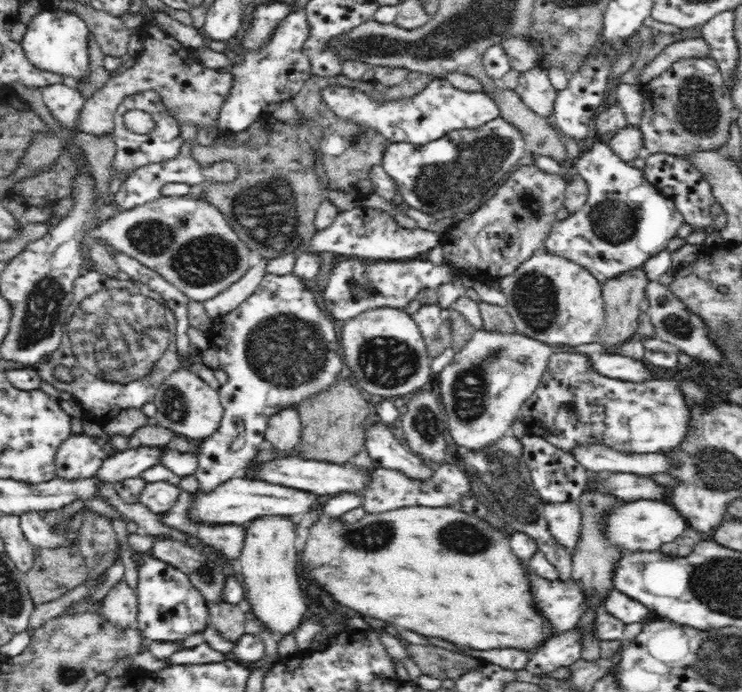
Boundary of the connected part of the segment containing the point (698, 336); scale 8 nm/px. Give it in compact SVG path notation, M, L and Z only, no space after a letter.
M650 281L645 292L649 300L649 309L646 313L654 325L656 338L673 344L694 360L702 360L706 364L718 364L720 366L722 351L718 350L718 347L714 346L714 341L708 337L706 323L702 322L700 316L690 312L688 307L676 298L668 287L662 286L659 281Z

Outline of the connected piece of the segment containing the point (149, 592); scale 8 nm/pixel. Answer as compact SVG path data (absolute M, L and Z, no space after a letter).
M150 551L142 552L137 562L137 623L143 636L152 641L183 641L203 632L209 626L208 601L201 595L190 579L181 570L155 558Z

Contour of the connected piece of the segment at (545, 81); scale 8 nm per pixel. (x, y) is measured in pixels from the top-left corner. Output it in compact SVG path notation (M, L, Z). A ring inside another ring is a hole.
M538 67L521 73L515 91L522 102L541 117L553 114L557 90L550 83L548 68Z

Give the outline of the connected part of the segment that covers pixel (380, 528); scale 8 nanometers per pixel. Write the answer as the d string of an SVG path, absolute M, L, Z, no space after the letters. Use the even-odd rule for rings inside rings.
M410 506L409 508L398 508L397 510L382 512L379 514L366 514L364 518L348 526L342 526L338 522L332 524L324 524L324 522L316 522L312 528L309 528L310 536L308 542L304 542L304 554L302 554L302 562L306 568L306 580L310 582L318 582L326 592L332 594L332 598L346 606L352 608L364 616L370 618L378 618L382 622L412 630L416 634L422 636L434 636L434 638L442 638L448 642L454 642L458 646L466 646L466 648L474 648L474 650L494 650L494 648L524 648L525 652L532 655L552 634L551 625L546 618L541 616L541 612L534 605L534 595L532 595L532 587L528 580L528 569L514 555L512 548L509 546L509 533L495 530L495 526L487 524L484 520L479 520L478 516L471 516L460 509L449 507L429 508L426 506Z

